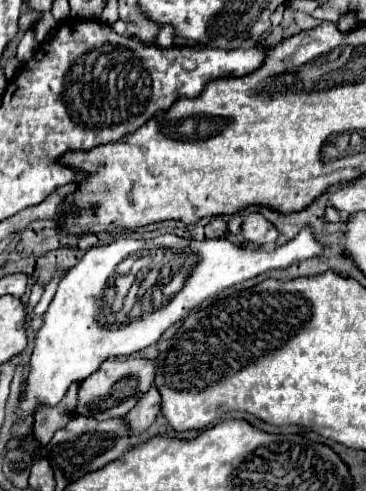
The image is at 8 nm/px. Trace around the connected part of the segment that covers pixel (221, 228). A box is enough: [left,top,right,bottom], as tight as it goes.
[204,219,228,238]

